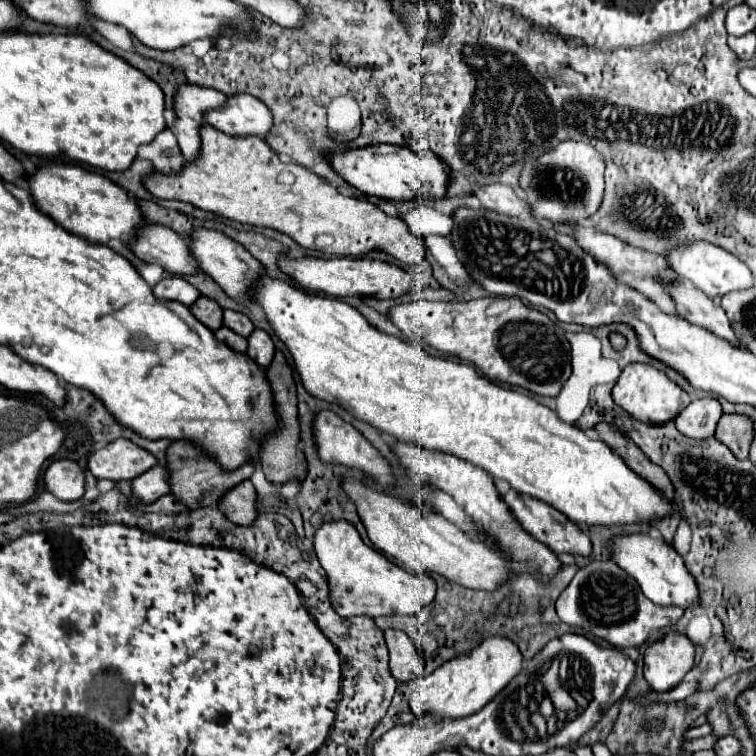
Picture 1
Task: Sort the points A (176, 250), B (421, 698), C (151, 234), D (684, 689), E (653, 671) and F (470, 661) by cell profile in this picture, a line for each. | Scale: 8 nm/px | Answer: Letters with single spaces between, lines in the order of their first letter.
A C
B F
D
E

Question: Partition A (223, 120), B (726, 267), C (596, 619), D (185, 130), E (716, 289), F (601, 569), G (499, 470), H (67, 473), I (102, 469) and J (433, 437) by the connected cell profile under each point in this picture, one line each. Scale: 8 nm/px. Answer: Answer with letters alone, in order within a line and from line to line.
A
B E
C F
D
G J
H
I

